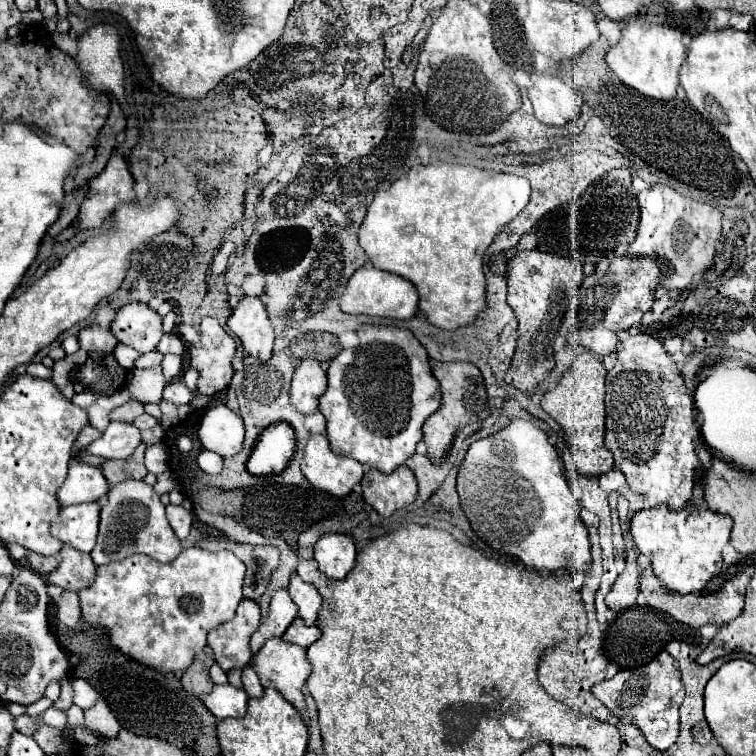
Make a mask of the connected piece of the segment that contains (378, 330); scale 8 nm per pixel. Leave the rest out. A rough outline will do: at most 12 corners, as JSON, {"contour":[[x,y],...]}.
{"contour":[[363,325],[319,397],[335,453],[393,473],[441,405],[409,329]]}

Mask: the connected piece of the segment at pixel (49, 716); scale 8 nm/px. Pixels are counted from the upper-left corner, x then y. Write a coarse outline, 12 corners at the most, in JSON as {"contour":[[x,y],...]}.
{"contour":[[47,709],[39,721],[49,727],[65,729],[67,717],[59,709]]}

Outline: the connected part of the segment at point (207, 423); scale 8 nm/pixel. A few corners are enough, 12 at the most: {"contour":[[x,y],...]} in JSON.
{"contour":[[225,405],[211,407],[199,441],[233,457],[243,447],[243,421]]}

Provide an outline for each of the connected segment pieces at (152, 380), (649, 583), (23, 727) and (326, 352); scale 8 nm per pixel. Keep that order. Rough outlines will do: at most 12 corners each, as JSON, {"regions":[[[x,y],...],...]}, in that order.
{"regions":[[[161,365],[133,369],[127,387],[141,403],[159,403],[165,385]],[[653,573],[639,589],[649,607],[699,629],[743,611],[749,575],[713,595],[667,591]],[[27,713],[15,717],[17,731],[35,735],[39,731],[37,721]],[[311,331],[291,339],[295,359],[329,363],[341,351],[337,335]]]}

